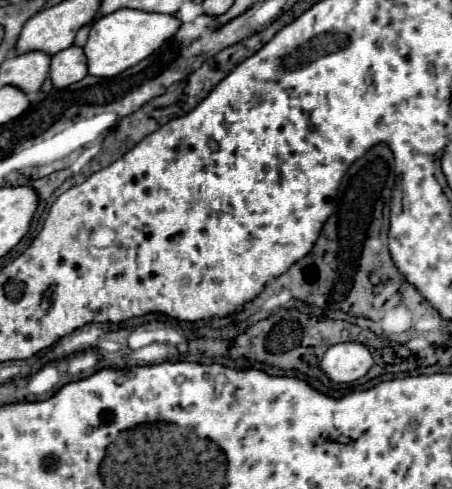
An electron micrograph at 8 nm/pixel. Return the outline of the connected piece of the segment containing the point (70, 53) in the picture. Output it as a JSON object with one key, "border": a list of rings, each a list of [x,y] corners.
{"border":[[[76,45],[50,57],[50,79],[56,89],[64,89],[88,75],[84,51]]]}

